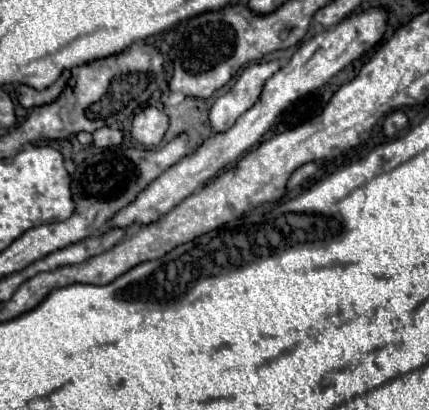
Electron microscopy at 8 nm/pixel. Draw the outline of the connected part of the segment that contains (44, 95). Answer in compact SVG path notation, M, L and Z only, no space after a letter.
M65 70L63 76L61 76L53 86L49 86L49 88L45 88L45 90L35 90L35 88L31 88L31 86L19 86L19 88L17 88L19 104L21 104L23 108L35 108L35 106L51 104L51 102L61 94L61 90L63 90L63 86L67 84L69 76L71 76L71 74Z

